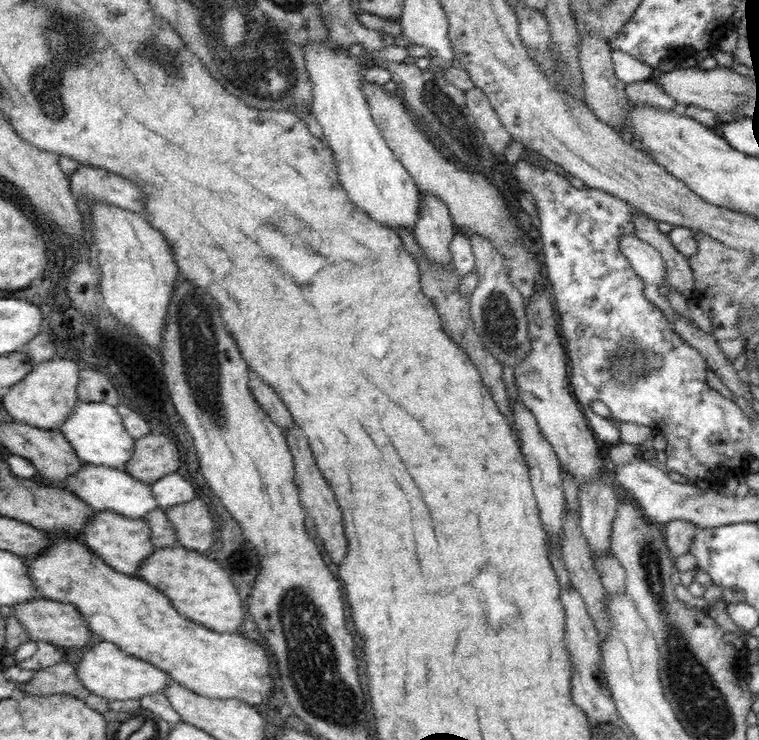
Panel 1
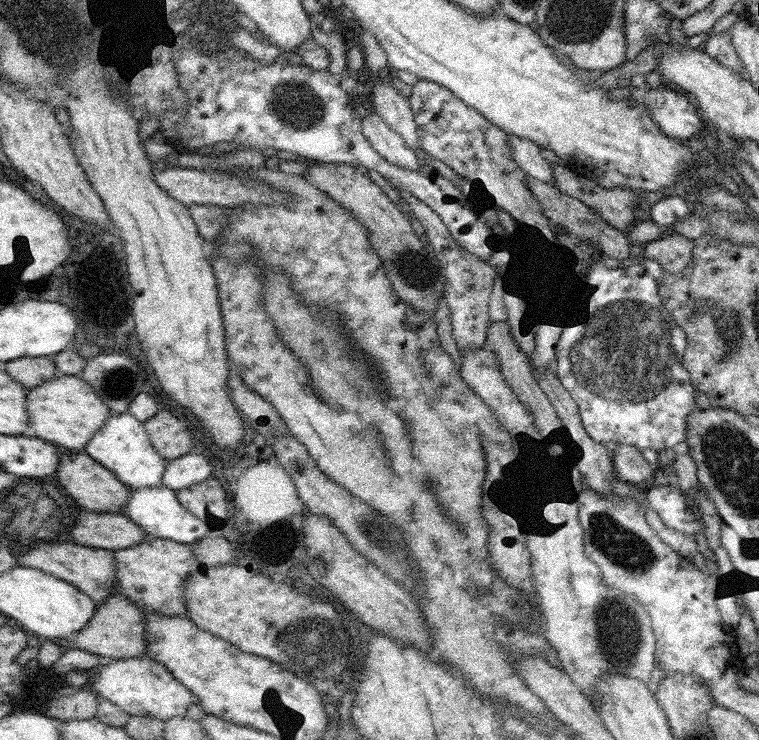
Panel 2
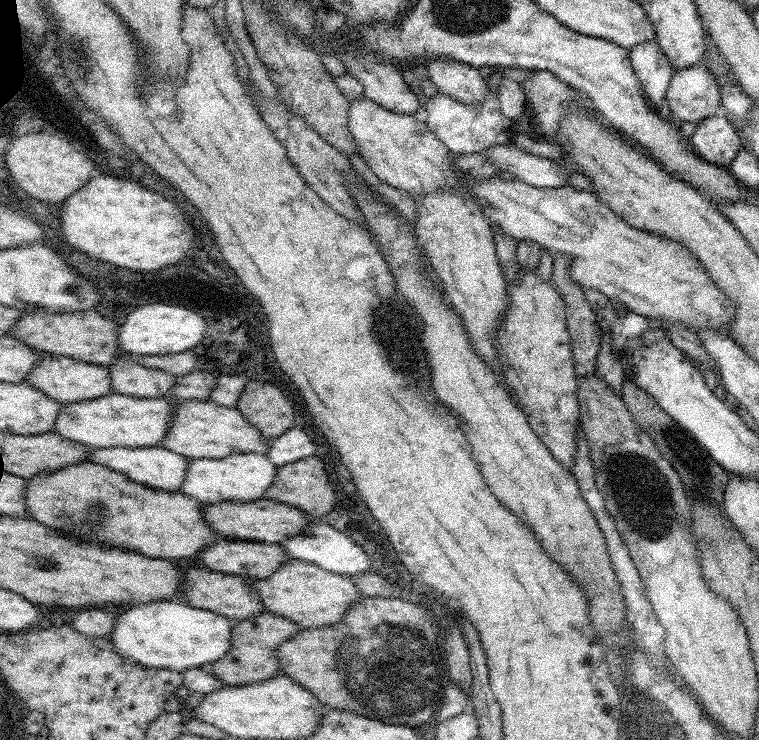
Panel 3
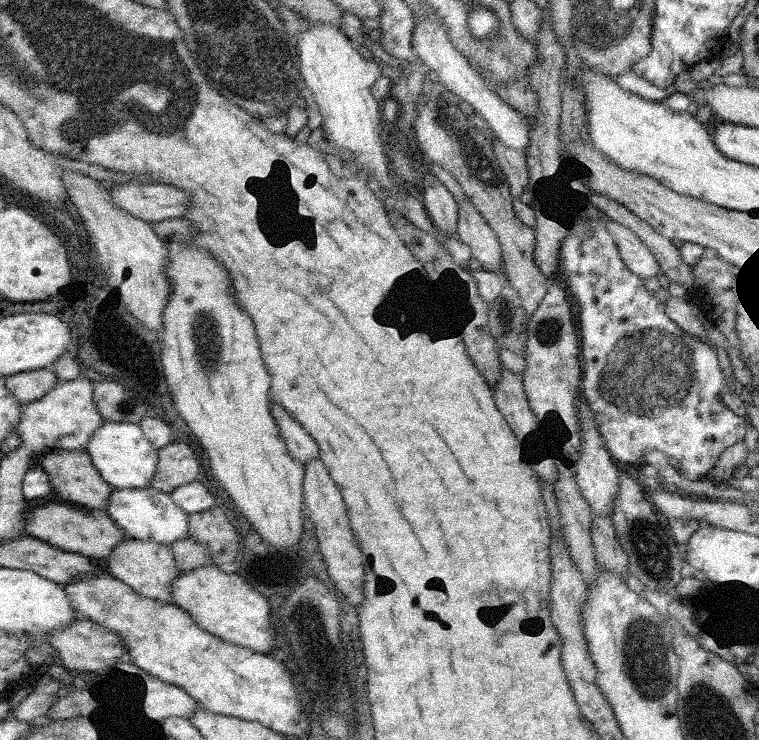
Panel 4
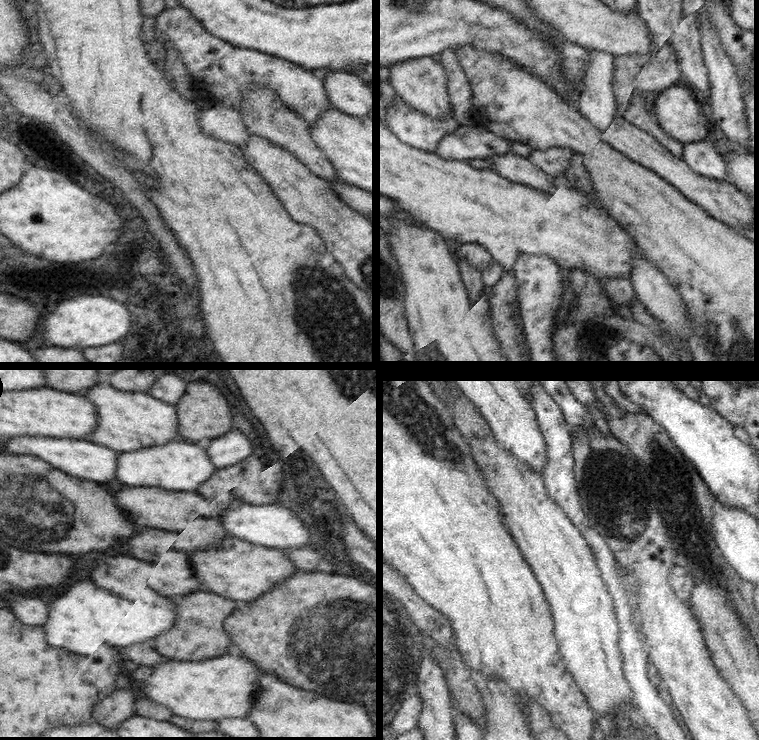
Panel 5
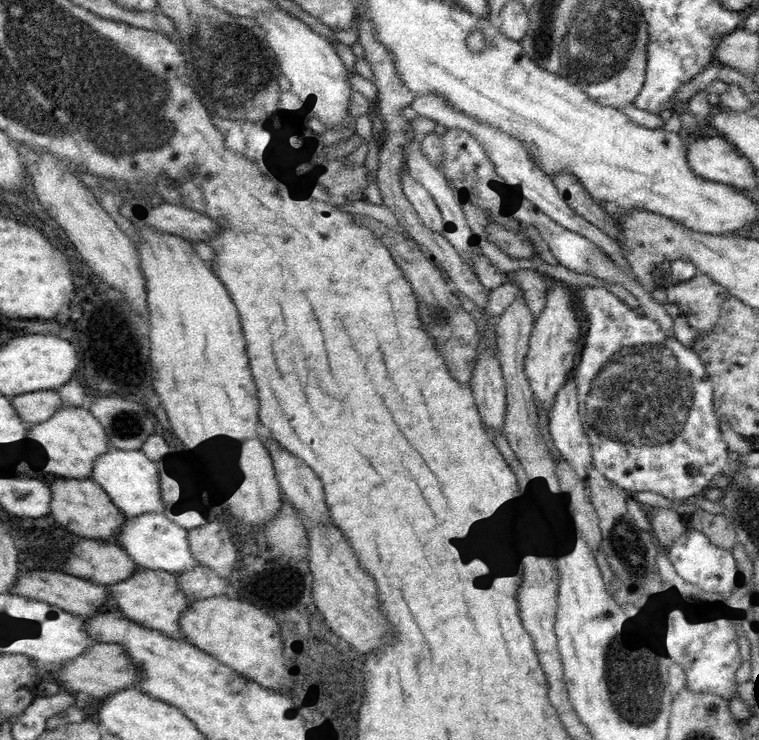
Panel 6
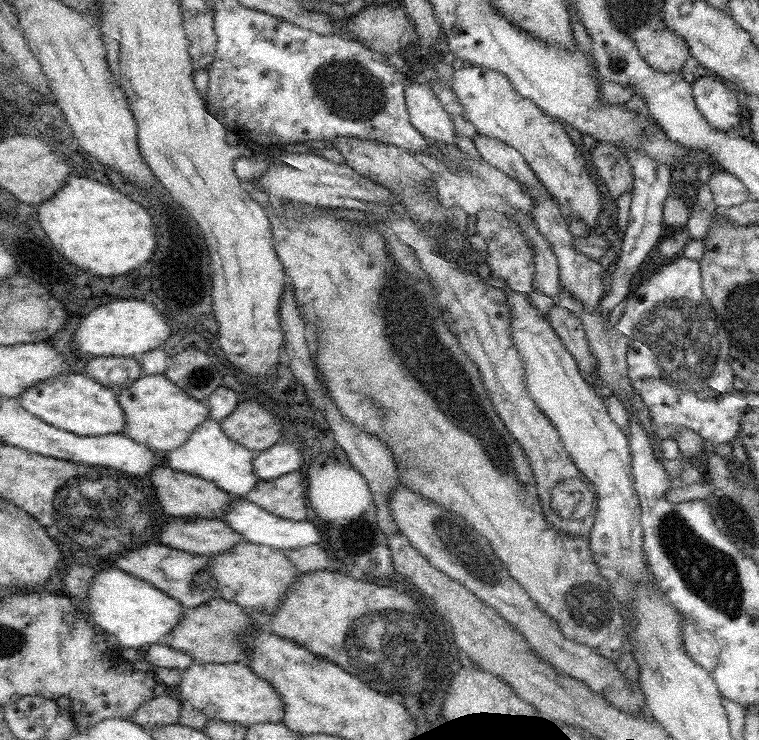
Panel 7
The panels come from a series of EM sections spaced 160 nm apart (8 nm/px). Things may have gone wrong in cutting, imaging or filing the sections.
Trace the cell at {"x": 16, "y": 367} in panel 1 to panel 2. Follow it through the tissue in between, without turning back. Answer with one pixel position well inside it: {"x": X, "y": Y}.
{"x": 34, "y": 372}

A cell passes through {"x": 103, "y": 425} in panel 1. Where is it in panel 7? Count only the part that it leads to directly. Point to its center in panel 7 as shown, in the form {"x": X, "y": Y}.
{"x": 210, "y": 454}

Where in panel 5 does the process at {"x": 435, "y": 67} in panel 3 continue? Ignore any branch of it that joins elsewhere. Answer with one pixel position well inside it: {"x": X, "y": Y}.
{"x": 421, "y": 83}

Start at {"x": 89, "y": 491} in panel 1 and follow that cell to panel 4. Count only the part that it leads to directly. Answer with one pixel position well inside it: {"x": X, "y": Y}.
{"x": 151, "y": 514}

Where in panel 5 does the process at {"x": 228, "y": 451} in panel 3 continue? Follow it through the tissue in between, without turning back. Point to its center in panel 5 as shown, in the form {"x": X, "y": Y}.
{"x": 128, "y": 422}

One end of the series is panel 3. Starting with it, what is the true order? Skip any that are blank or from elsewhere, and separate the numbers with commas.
3, 5, 7, 2, 6, 4, 1

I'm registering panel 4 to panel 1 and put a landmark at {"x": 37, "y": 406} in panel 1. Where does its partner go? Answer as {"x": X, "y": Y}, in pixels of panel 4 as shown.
{"x": 47, "y": 421}

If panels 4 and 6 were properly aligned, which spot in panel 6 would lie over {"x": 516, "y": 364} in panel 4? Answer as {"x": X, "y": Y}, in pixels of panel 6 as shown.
{"x": 506, "y": 386}

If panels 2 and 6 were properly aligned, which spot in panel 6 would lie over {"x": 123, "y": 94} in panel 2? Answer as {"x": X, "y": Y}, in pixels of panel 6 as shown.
{"x": 145, "y": 131}

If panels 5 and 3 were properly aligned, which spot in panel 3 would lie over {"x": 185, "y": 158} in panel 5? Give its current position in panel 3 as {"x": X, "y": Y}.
{"x": 240, "y": 166}

